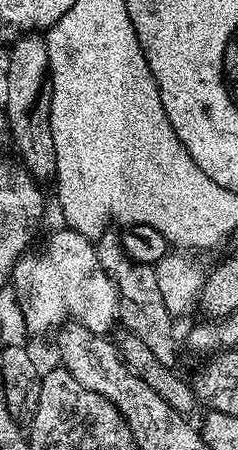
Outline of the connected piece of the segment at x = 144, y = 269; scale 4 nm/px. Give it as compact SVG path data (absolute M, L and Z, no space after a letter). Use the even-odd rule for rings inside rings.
M109 229L100 234L95 240L98 261L102 269L109 275L110 281L116 285L119 299L119 322L123 330L134 333L139 337L154 357L162 361L162 365L175 368L176 363L176 331L172 328L174 317L166 309L166 301L162 301L162 289L158 289L158 277L153 264L134 261L124 252L122 235L119 230Z

